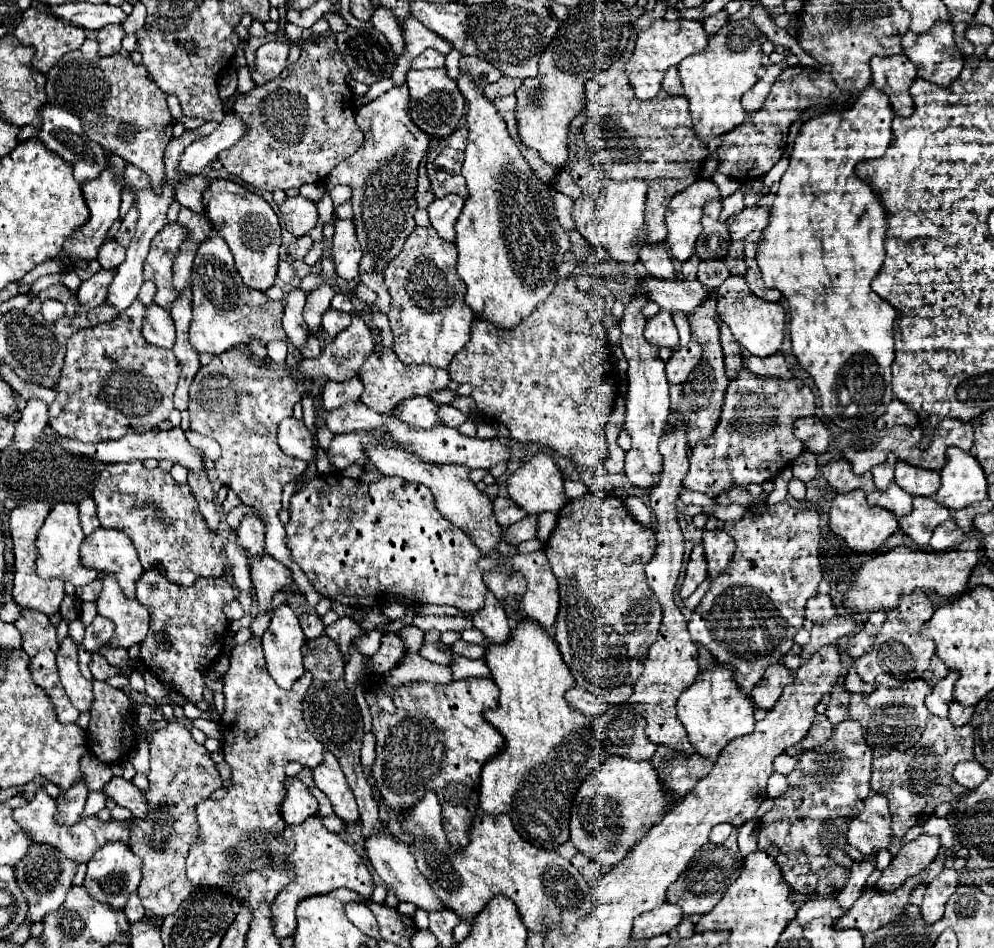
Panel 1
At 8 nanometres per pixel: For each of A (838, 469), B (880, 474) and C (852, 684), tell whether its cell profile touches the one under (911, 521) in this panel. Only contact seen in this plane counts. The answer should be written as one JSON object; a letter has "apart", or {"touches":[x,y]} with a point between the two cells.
{"A":"apart","B":"apart","C":"apart"}

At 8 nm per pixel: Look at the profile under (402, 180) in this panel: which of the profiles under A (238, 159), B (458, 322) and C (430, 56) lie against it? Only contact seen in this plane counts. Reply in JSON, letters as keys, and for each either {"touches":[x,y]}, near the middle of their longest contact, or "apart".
{"A":{"touches":[358,147]},"B":{"touches":[400,251]},"C":"apart"}

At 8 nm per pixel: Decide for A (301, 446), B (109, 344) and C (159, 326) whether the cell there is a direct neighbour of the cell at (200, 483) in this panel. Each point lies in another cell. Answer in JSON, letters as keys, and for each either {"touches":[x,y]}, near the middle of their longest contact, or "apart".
{"A":"apart","B":"apart","C":"apart"}

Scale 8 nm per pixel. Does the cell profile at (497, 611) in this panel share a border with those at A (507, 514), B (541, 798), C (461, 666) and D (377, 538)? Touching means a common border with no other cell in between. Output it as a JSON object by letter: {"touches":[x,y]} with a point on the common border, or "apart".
{"A":"apart","B":{"touches":[509,632]},"C":"apart","D":{"touches":[482,605]}}

